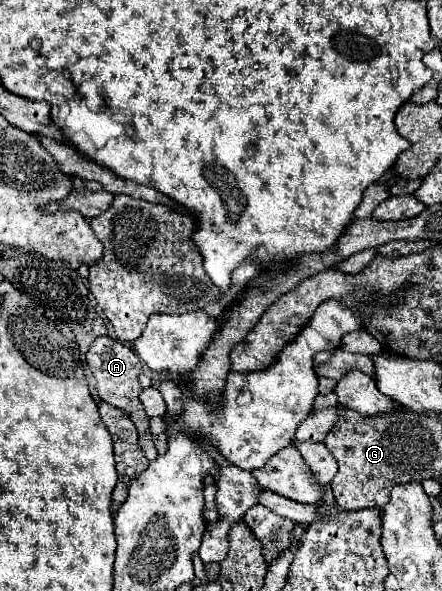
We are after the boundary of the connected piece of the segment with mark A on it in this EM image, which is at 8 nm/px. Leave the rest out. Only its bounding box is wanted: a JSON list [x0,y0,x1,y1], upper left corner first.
[86,336,158,460]

